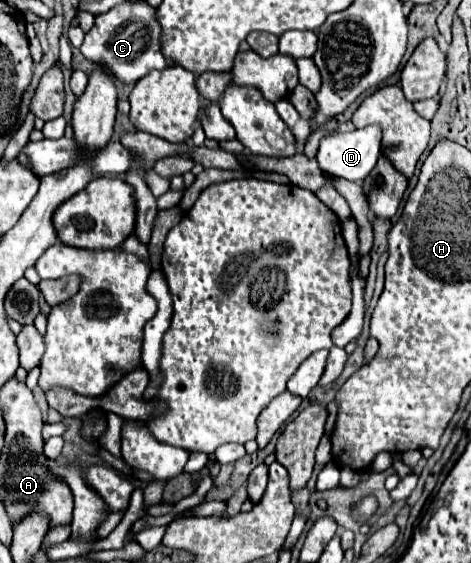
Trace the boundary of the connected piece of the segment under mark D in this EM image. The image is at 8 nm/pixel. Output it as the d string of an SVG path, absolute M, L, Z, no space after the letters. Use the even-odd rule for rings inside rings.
M369 125L365 129L355 129L351 133L333 133L321 139L317 161L319 167L335 177L361 183L377 165L377 159L381 157L381 127Z

